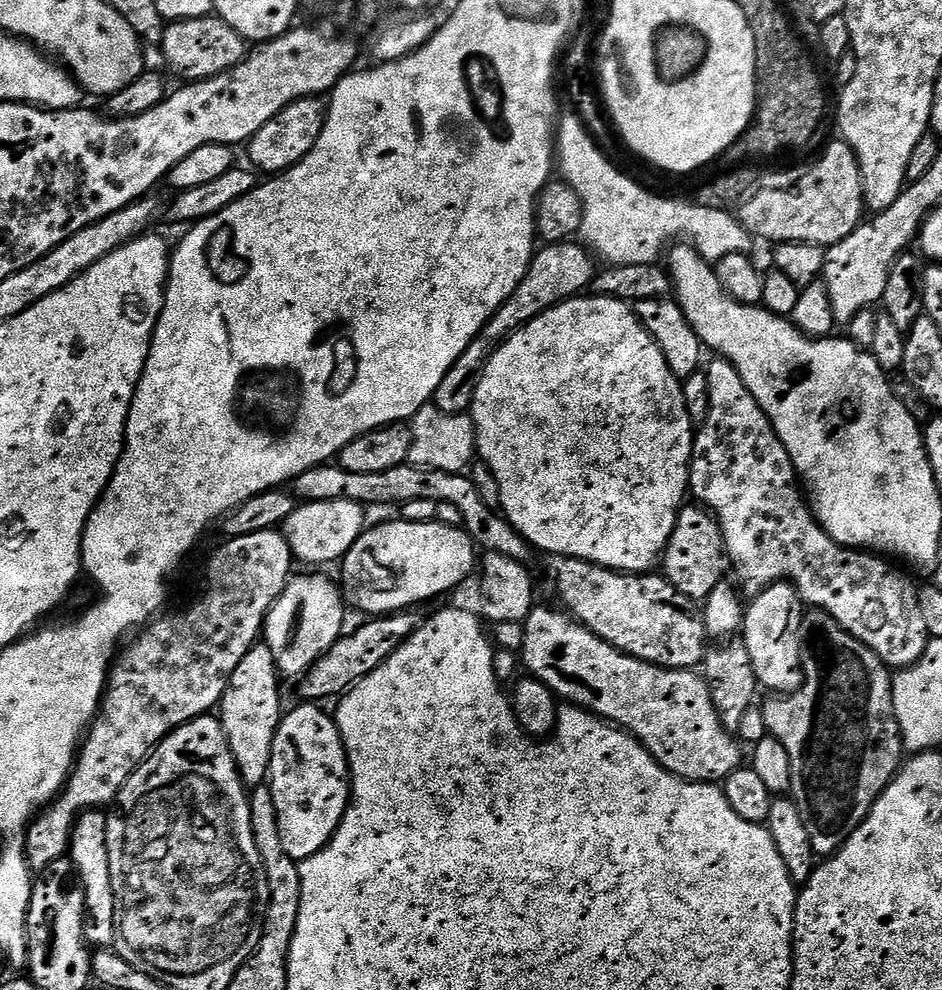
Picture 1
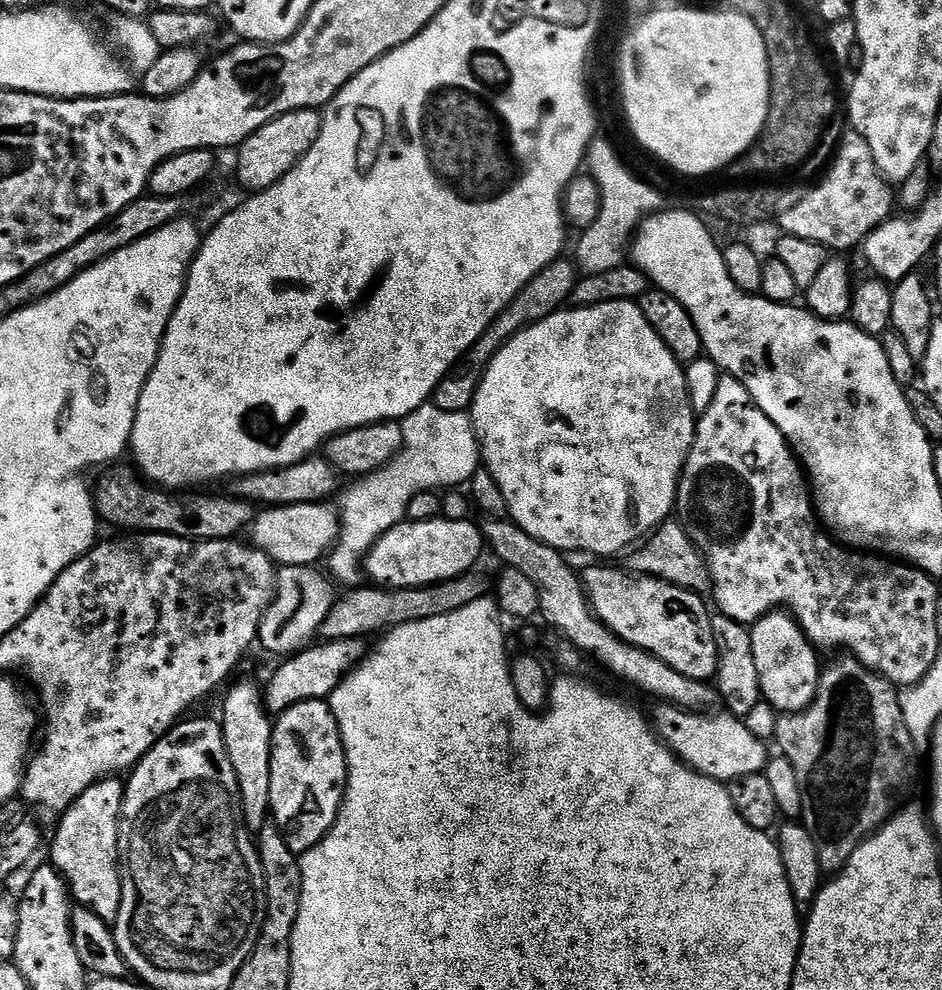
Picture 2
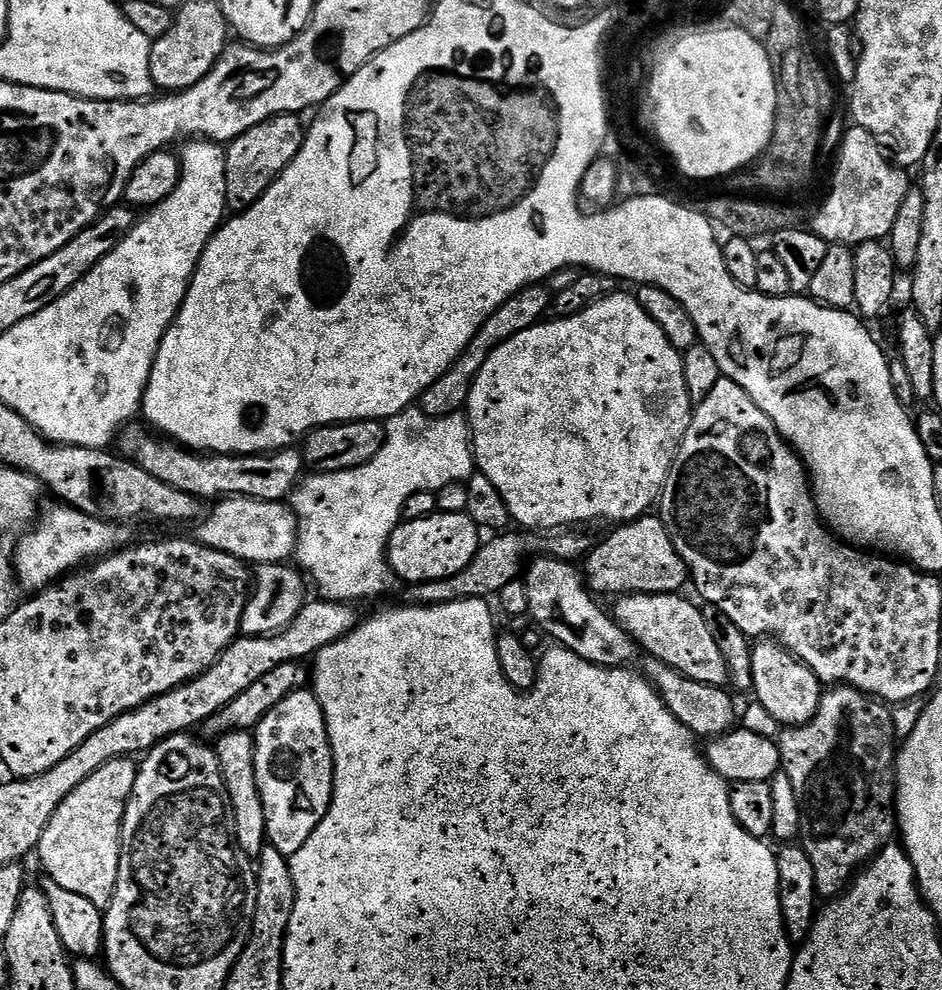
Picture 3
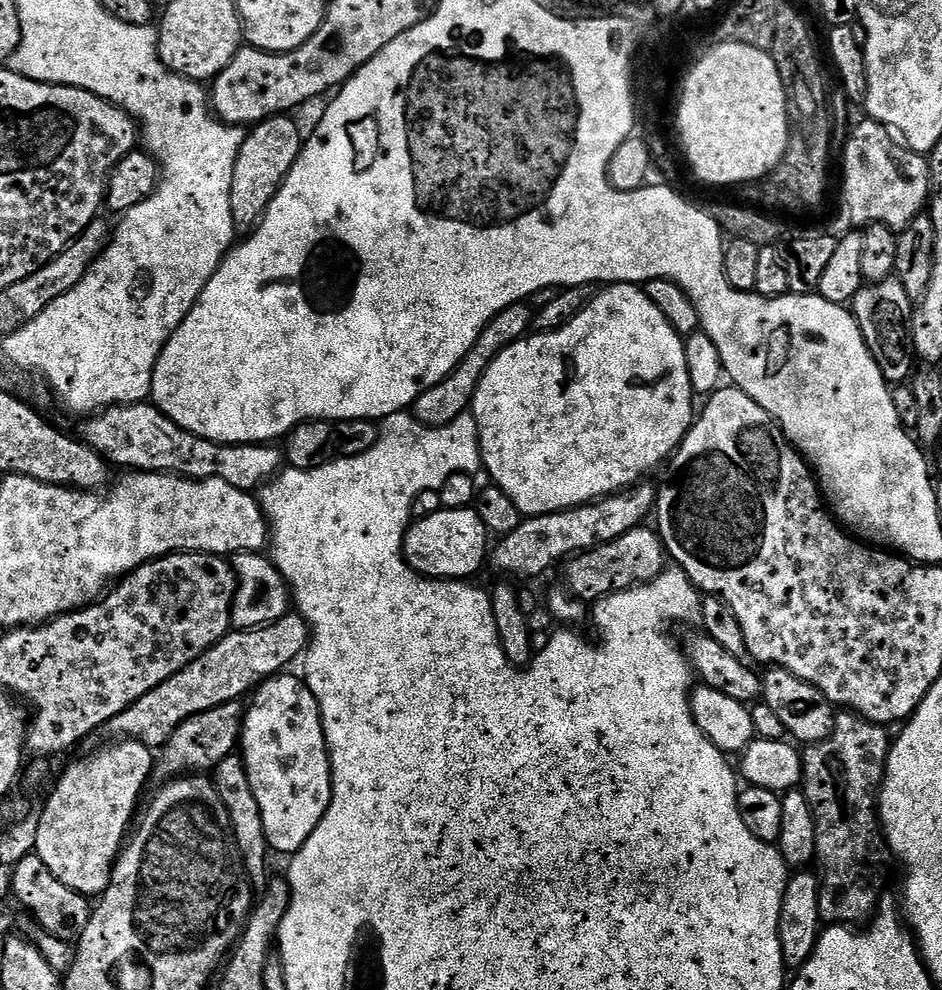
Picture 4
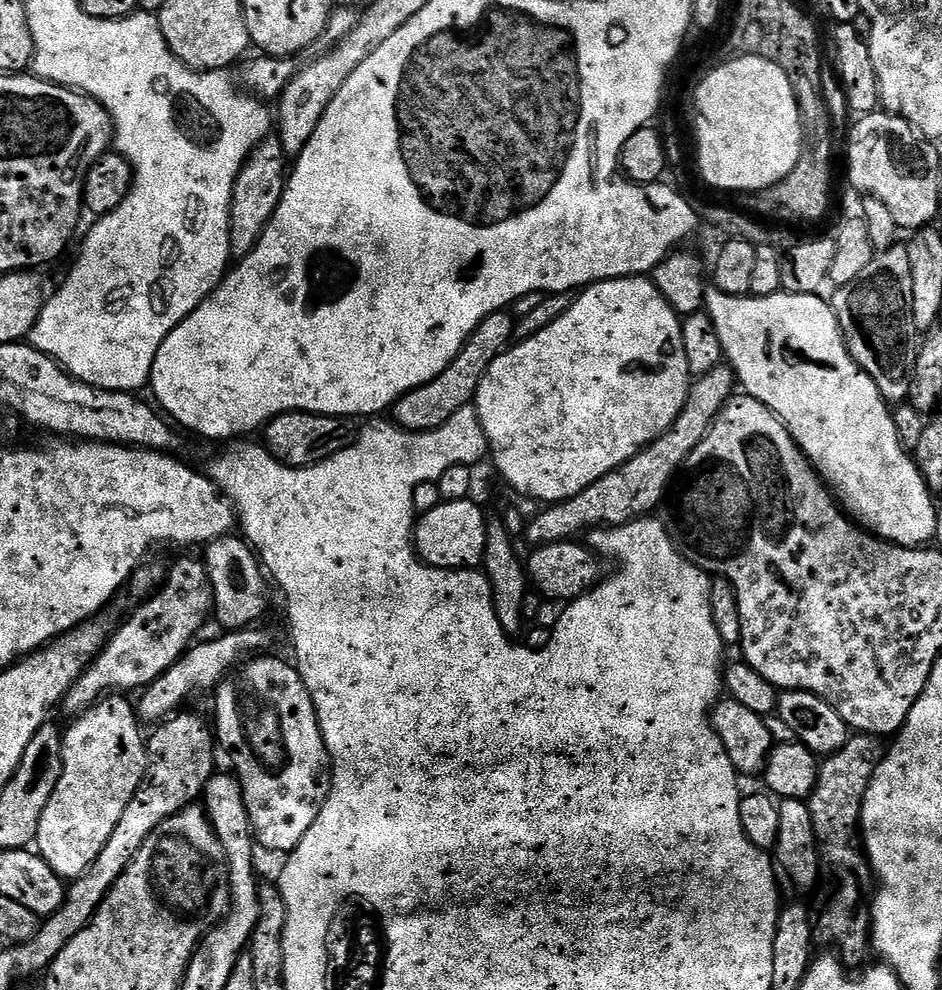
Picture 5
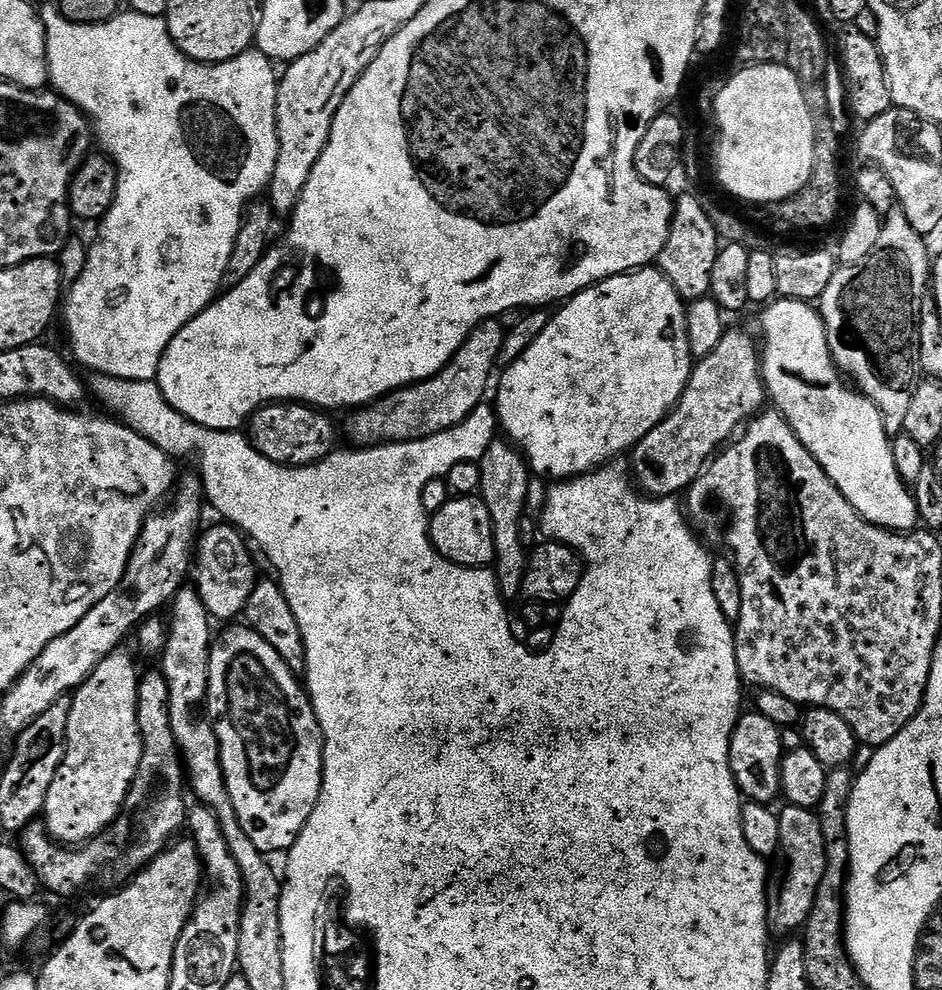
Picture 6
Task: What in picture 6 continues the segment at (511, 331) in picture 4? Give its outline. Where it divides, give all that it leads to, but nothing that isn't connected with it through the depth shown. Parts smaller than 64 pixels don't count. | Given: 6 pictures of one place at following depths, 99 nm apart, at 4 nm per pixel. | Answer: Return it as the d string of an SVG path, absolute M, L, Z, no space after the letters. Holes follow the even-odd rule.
M499 319L483 320L468 336L467 342L454 354L454 358L438 374L429 380L419 380L406 388L398 388L395 392L380 397L379 400L355 409L348 420L348 436L356 446L375 446L378 444L400 444L404 440L421 440L427 436L438 434L442 430L450 430L469 416L485 399L484 391L488 388L488 379L492 376L492 367L497 367L502 350L502 342L506 331Z

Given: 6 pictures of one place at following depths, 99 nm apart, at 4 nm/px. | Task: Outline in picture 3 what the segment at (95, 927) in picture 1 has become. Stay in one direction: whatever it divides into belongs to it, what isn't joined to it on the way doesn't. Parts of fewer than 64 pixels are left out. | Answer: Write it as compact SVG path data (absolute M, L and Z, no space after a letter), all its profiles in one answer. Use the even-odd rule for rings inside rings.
M132 758L111 760L106 762L106 766L94 770L94 774L90 774L90 778L86 778L86 782L82 782L82 786L78 786L62 806L58 806L54 818L50 818L50 826L46 826L40 839L38 857L44 867L43 875L58 882L62 890L90 898L90 902L101 910L111 905L112 895L116 893L120 831L137 771L137 761Z

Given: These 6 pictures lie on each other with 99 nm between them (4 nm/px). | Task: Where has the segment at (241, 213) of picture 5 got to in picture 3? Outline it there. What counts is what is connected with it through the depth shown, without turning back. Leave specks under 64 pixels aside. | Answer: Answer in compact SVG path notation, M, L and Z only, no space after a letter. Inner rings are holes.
M287 112L271 116L258 126L250 126L246 134L227 145L226 158L226 205L233 213L239 214L254 206L274 186L274 182L284 173L286 166L294 162L298 150L302 150L306 135L306 124L299 115Z

